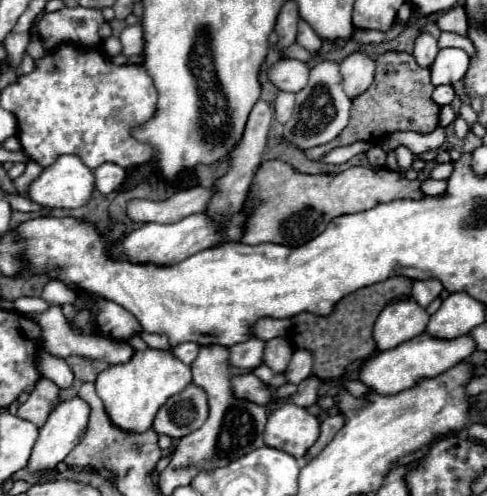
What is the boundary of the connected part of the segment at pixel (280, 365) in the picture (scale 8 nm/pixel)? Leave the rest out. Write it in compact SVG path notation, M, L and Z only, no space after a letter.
M276 337L266 343L264 351L264 363L274 371L274 373L284 373L288 367L288 361L294 353L294 345L288 337Z

